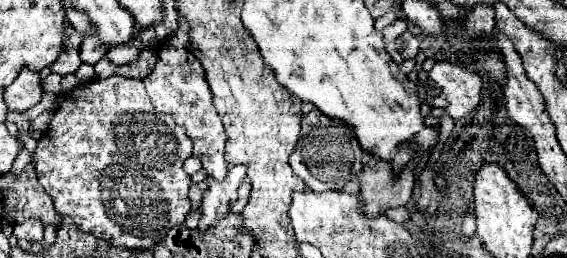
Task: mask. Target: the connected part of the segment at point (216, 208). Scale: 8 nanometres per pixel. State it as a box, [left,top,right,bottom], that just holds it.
[198,165,246,231]

